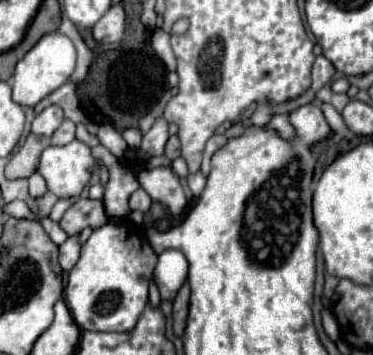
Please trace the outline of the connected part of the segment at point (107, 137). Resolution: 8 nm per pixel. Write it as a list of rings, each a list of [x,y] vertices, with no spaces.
[[[103,125],[97,131],[99,141],[115,155],[115,157],[123,157],[123,153],[127,151],[127,143],[123,141],[123,137],[119,135],[119,131],[115,131],[111,125]]]

